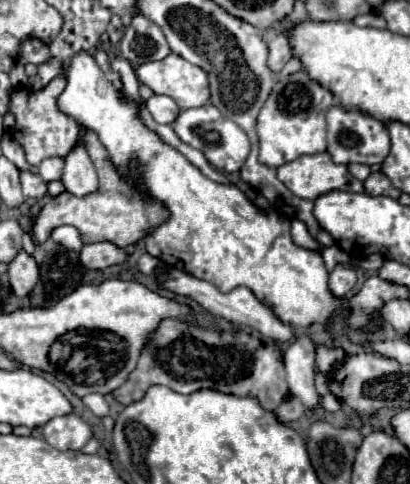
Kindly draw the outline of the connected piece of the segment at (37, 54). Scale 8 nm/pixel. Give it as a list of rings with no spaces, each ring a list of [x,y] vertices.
[[[27,38],[27,40],[23,40],[21,46],[19,46],[19,62],[21,62],[21,64],[31,62],[31,64],[39,66],[39,64],[49,62],[49,58],[51,58],[51,54],[49,54],[49,44],[45,44],[45,42],[41,42],[41,40]]]

